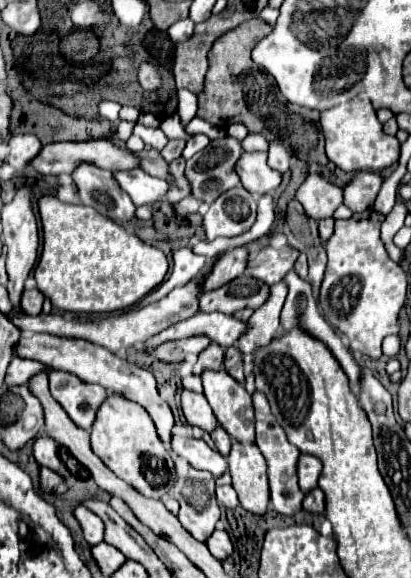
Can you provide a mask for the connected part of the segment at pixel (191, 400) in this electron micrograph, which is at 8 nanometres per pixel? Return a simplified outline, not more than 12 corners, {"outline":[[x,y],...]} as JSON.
{"outline":[[183,389],[189,425],[211,433],[219,425],[203,393]]}

